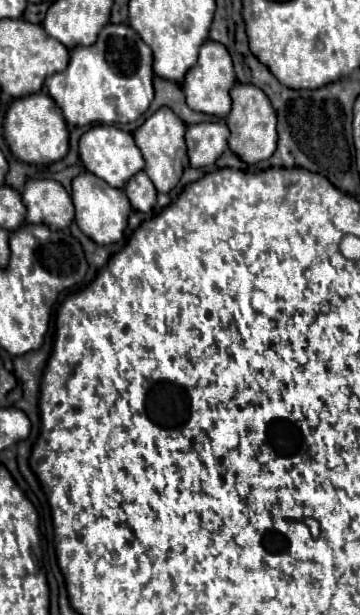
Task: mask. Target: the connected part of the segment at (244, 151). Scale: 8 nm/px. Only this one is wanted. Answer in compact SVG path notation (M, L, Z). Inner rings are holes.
M235 84L235 88L231 90L231 102L233 102L231 114L225 118L231 130L229 148L249 166L269 160L277 150L277 114L269 98L257 86Z

